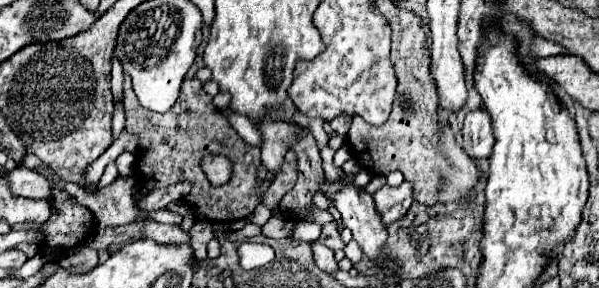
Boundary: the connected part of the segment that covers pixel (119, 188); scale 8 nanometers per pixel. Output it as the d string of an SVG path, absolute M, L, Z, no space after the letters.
M38 168L38 173L46 176L49 180L52 180L54 188L60 188L66 190L68 194L72 194L76 200L82 200L82 206L90 208L90 212L94 214L94 222L96 222L96 228L106 228L106 226L120 226L120 224L130 224L130 222L136 222L138 218L151 218L160 223L181 225L181 216L177 213L168 211L166 208L162 208L153 212L144 212L134 204L134 196L132 196L132 188L134 188L134 178L128 176L128 178L118 178L112 186L108 188L102 188L102 190L86 190L78 184L62 184L62 180L56 180L52 174L47 171Z

